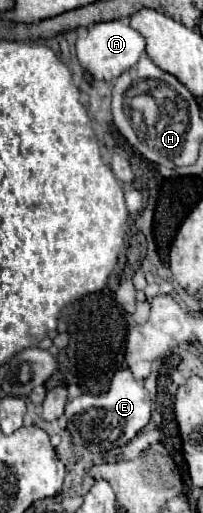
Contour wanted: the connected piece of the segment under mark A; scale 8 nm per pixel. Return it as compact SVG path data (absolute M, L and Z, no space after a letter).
M103 21L89 27L89 31L77 41L77 59L95 79L111 81L117 79L123 71L131 69L141 53L145 51L145 39L139 31L135 31L129 23L123 21Z

